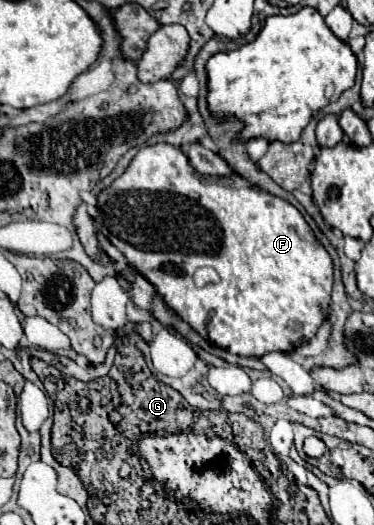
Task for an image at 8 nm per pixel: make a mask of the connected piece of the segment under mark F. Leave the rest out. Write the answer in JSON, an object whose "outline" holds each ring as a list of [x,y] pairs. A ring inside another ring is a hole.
{"outline":[[[155,144],[139,150],[139,154],[133,158],[127,172],[117,178],[109,190],[99,194],[99,218],[95,220],[97,230],[119,250],[125,254],[129,262],[133,262],[139,272],[155,286],[159,296],[165,300],[169,308],[173,308],[183,320],[191,324],[193,330],[197,330],[201,336],[205,334],[207,340],[215,346],[221,346],[233,354],[239,356],[261,356],[267,352],[287,352],[287,344],[299,346],[303,342],[309,342],[317,336],[317,330],[323,326],[323,318],[327,316],[327,308],[331,304],[331,288],[333,288],[333,260],[329,252],[323,248],[323,244],[315,238],[313,230],[305,222],[303,214],[291,206],[289,202],[259,190],[259,188],[235,188],[229,178],[215,178],[215,176],[201,176],[197,170],[191,170],[191,164],[187,162],[187,154],[183,154],[181,148],[175,148],[171,144]],[[201,266],[211,266],[219,274],[217,284],[207,284],[205,288],[197,288],[193,282],[193,274]]]}

